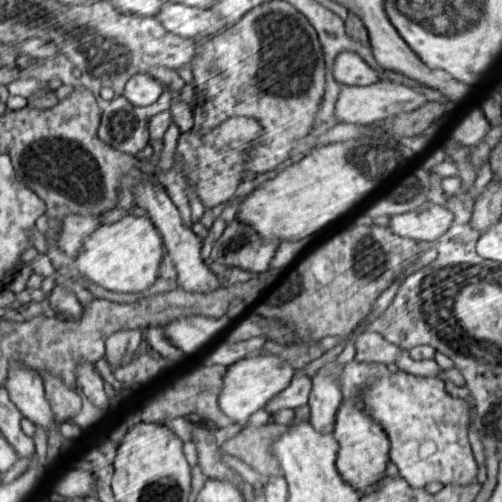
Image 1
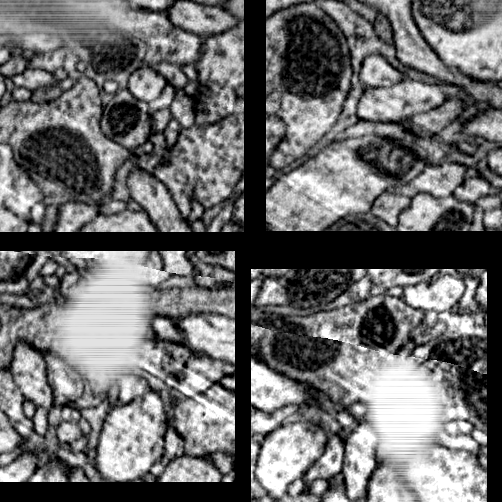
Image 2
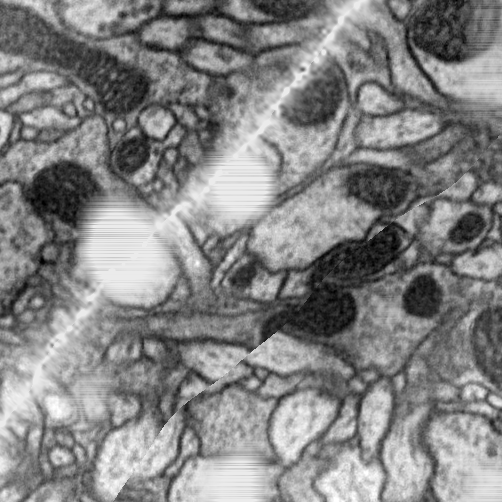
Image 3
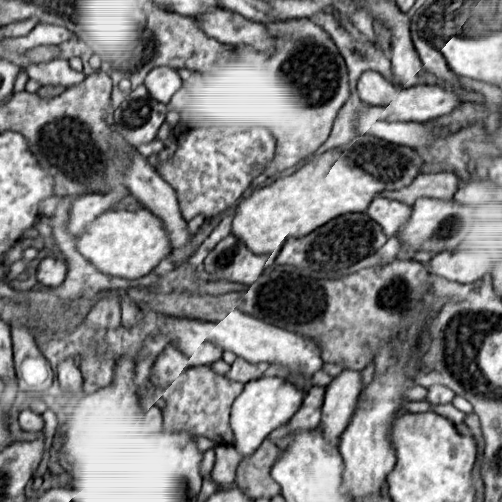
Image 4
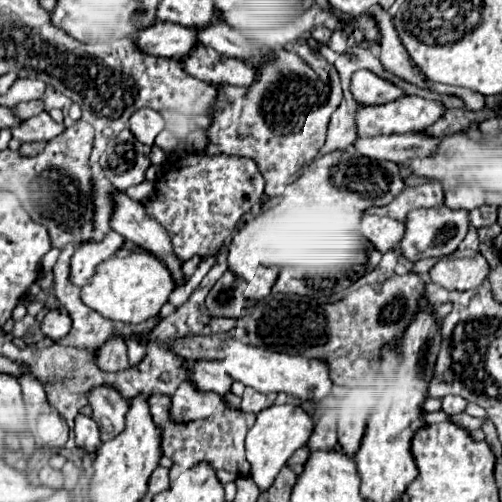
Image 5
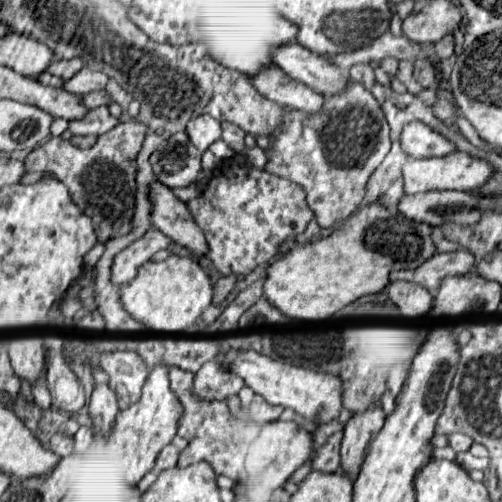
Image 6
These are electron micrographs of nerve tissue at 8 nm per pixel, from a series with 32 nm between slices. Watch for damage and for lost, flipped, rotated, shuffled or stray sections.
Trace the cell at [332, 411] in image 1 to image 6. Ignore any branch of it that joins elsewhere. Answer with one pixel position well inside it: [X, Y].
[356, 437]

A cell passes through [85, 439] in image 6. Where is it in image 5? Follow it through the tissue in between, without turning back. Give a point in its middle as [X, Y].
[71, 473]

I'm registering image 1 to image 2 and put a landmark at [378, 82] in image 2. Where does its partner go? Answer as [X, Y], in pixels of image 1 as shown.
[356, 80]

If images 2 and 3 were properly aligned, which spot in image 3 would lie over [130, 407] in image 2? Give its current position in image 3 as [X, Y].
[123, 431]

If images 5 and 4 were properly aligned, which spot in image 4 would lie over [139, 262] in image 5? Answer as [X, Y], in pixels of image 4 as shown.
[142, 217]

